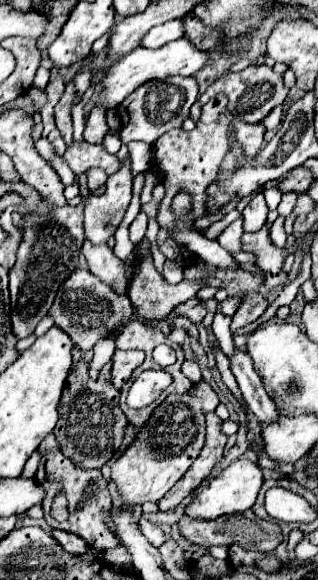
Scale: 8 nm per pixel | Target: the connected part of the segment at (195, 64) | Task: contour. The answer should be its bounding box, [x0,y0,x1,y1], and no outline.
[97,38,209,108]

